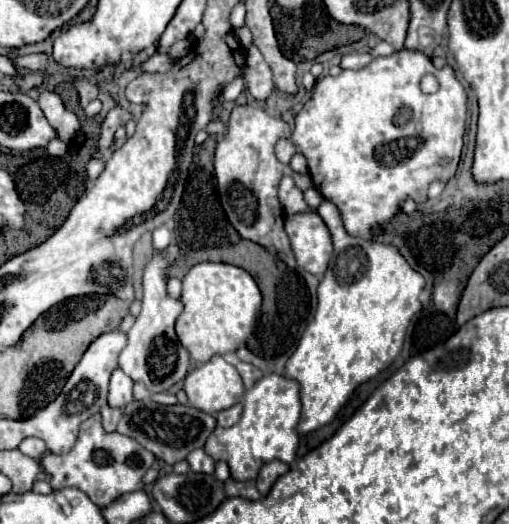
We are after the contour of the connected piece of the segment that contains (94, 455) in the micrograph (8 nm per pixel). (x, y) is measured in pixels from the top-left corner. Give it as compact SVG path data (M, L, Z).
M99 414L87 418L81 424L77 444L71 452L63 454L63 456L45 454L39 460L43 472L51 476L51 488L53 490L61 490L67 486L79 488L99 508L105 508L121 494L143 490L143 476L151 468L153 462L155 462L155 456L149 450L145 450L143 446L139 446L135 440L131 440L119 432L105 434Z

